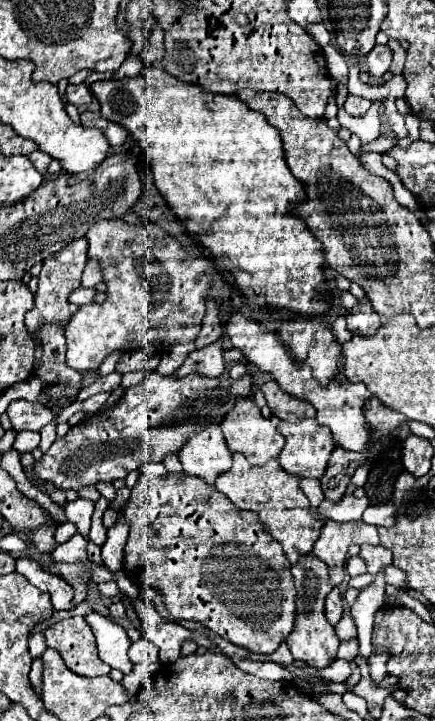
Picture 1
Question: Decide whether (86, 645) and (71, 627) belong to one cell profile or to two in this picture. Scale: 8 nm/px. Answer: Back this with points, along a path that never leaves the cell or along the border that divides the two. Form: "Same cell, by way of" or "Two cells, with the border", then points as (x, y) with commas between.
Same cell, by way of (77, 639)

